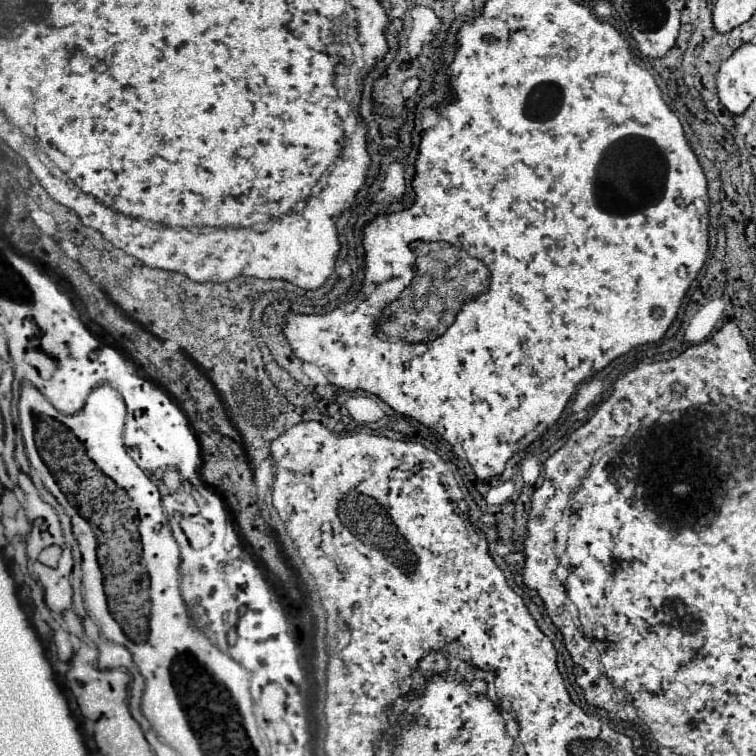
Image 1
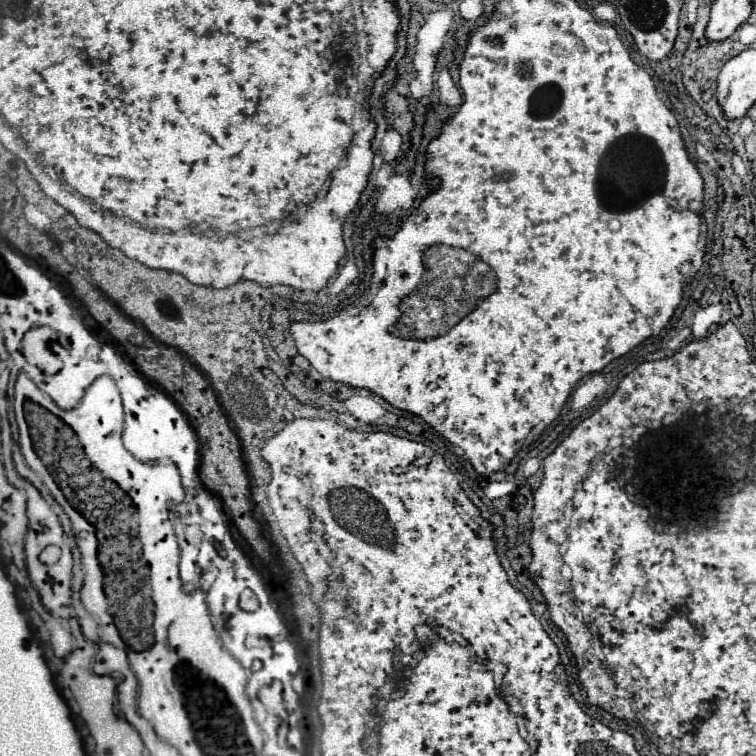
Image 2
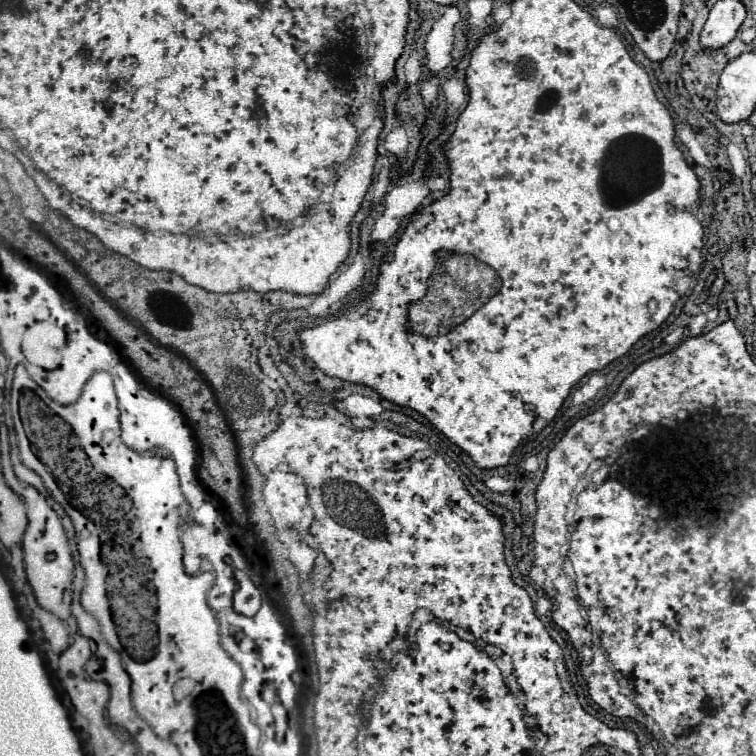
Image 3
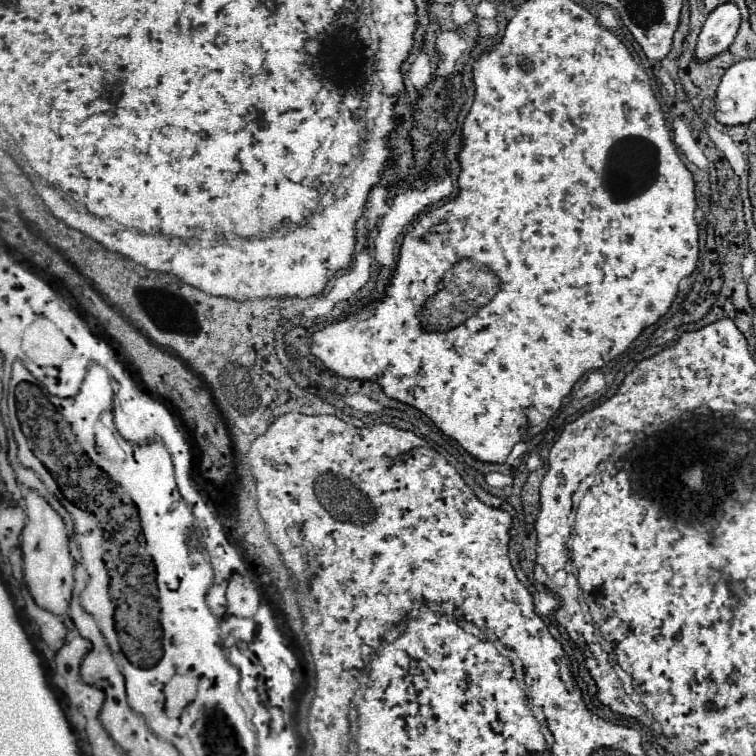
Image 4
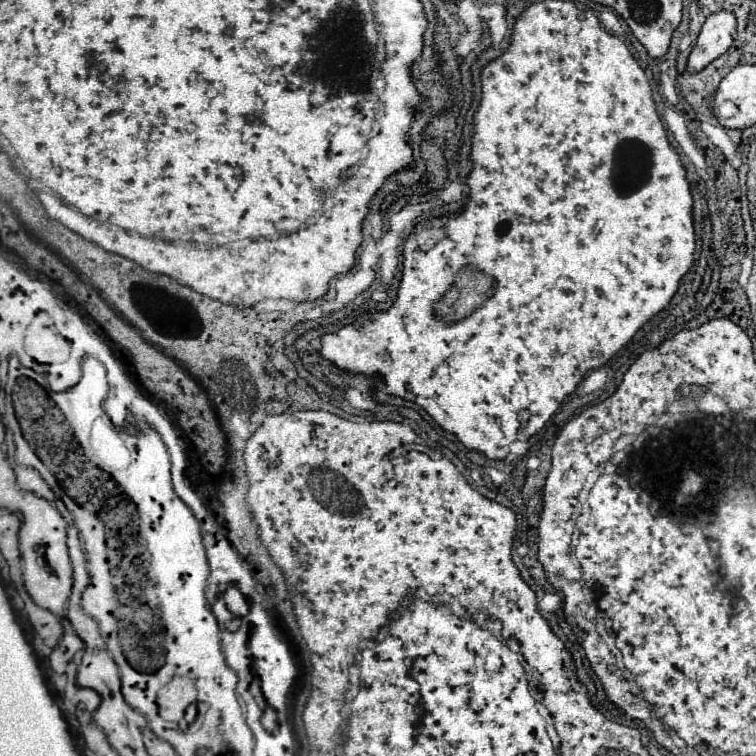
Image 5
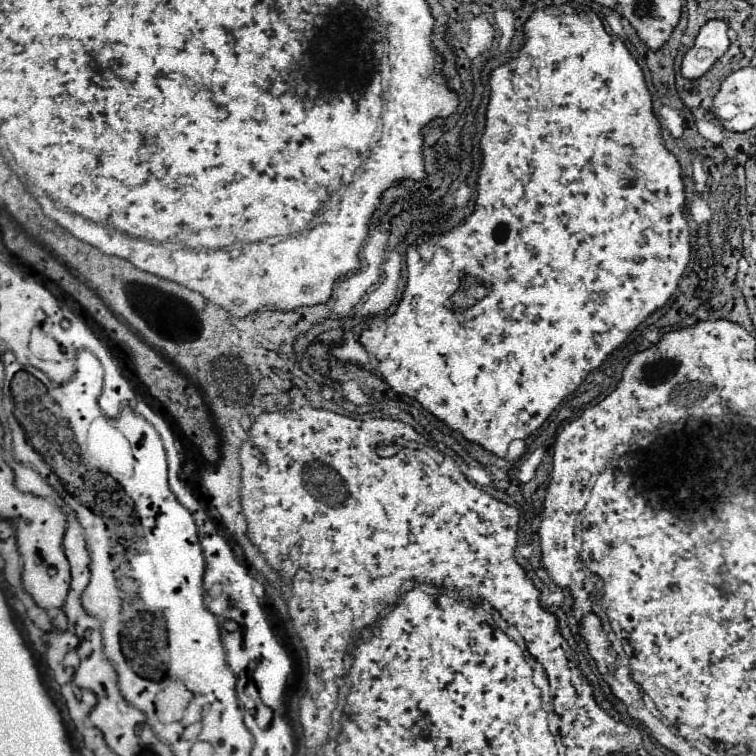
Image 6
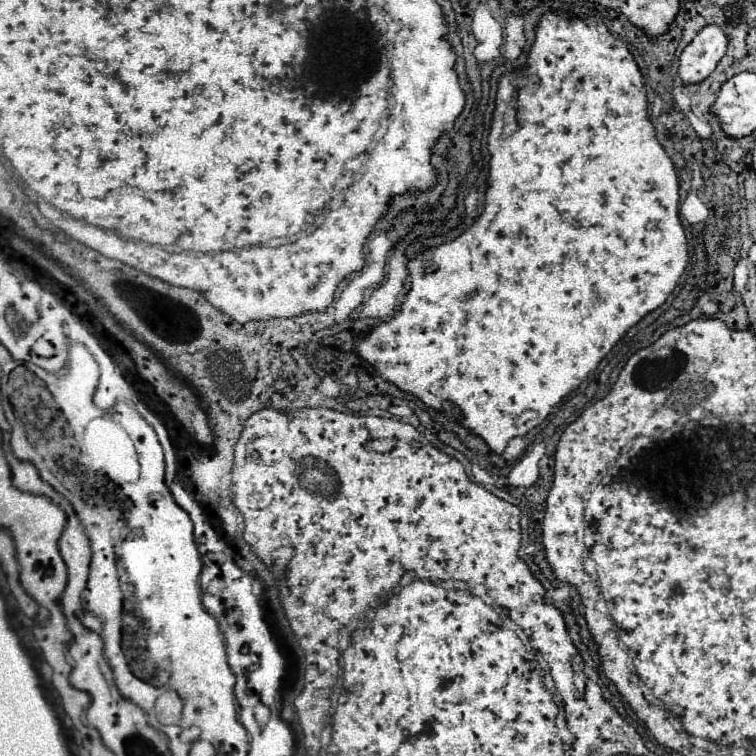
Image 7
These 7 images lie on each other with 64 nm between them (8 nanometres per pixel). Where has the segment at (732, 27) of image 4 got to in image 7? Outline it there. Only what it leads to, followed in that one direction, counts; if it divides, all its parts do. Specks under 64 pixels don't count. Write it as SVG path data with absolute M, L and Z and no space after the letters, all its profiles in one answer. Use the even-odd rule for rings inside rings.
M718 26L702 28L696 38L684 48L678 60L678 76L684 84L700 84L706 80L720 58L726 54L728 40Z

